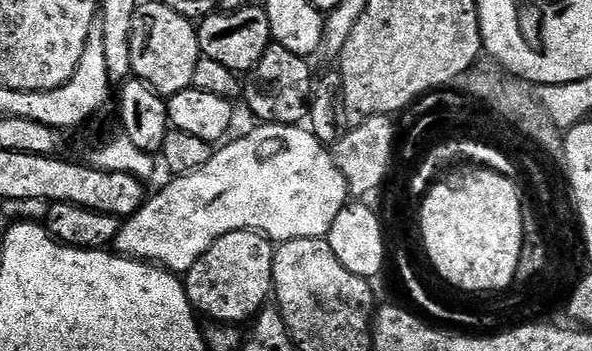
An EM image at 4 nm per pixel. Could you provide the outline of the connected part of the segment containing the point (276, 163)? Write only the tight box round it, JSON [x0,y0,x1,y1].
[114,123,350,275]

